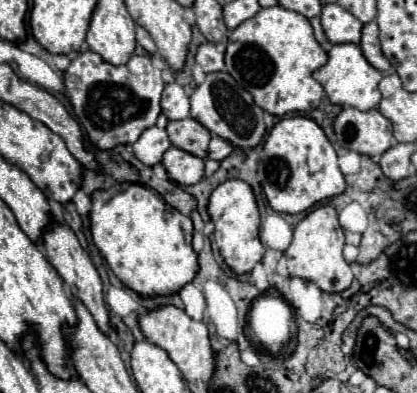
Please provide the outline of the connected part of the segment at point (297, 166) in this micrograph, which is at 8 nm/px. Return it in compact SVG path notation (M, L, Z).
M285 117L269 133L263 145L257 177L271 209L279 213L303 213L319 201L345 191L345 179L337 165L337 153L323 129L309 117Z

